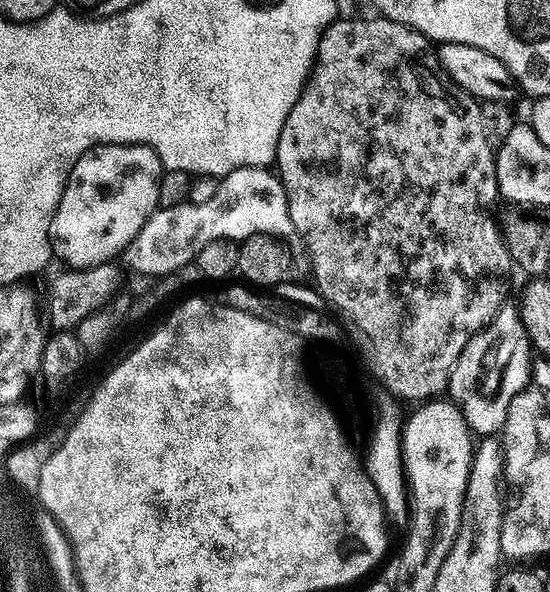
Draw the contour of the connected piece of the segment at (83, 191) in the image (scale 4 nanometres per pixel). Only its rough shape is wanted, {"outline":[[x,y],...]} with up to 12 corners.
{"outline":[[94,146],[52,217],[52,252],[119,259],[159,207],[149,146]]}

